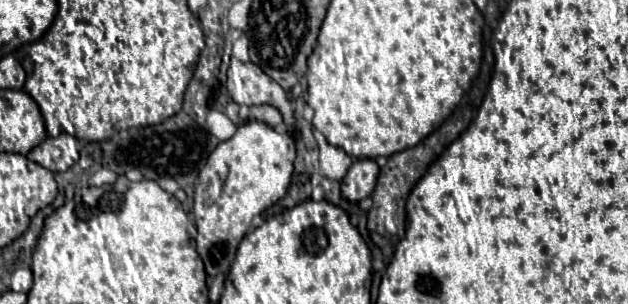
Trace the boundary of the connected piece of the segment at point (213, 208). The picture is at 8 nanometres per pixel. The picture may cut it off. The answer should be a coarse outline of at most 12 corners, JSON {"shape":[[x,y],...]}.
{"shape":[[249,121],[195,187],[197,253],[225,273],[291,183],[295,139]]}

